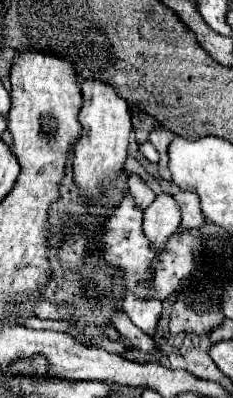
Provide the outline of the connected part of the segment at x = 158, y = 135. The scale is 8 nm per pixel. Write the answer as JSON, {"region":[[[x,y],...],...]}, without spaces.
{"region":[[[155,127],[149,135],[149,141],[155,145],[155,149],[159,151],[159,175],[165,179],[165,181],[171,181],[171,173],[167,169],[167,147],[171,143],[171,137],[173,133],[165,127]]]}

